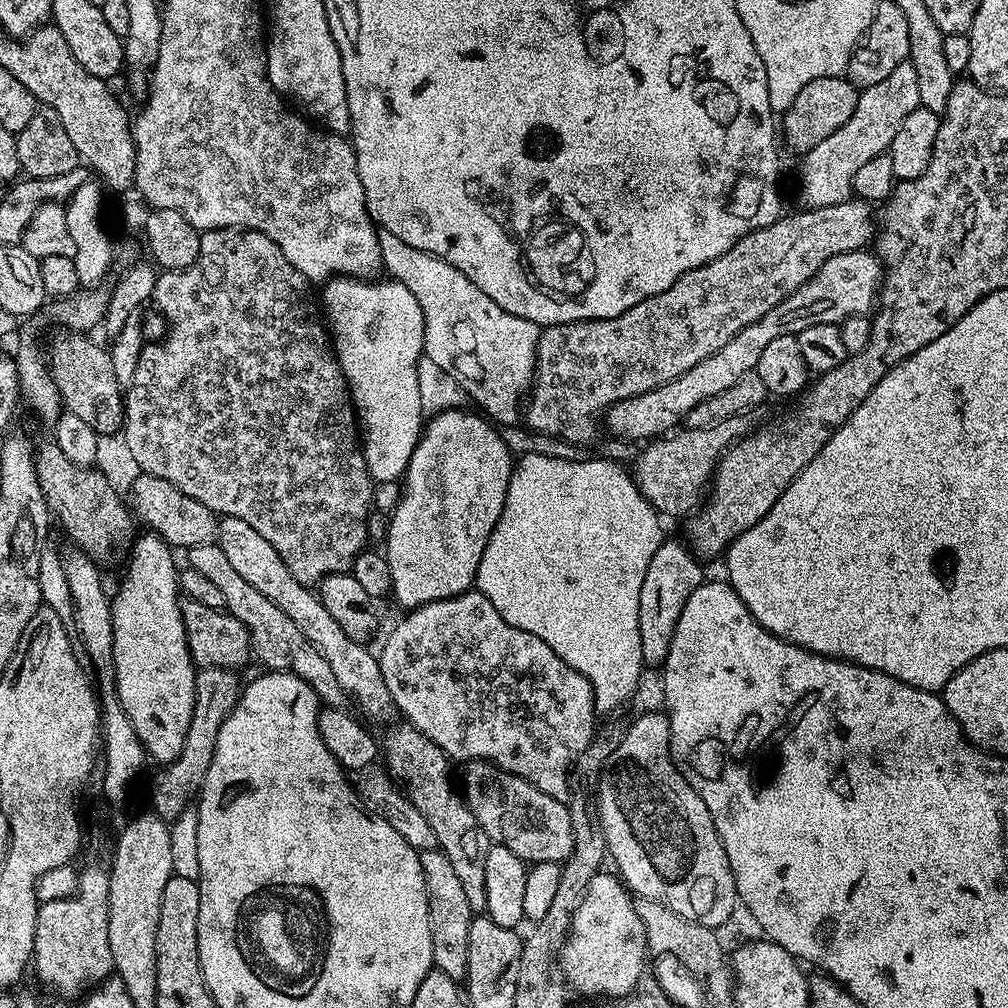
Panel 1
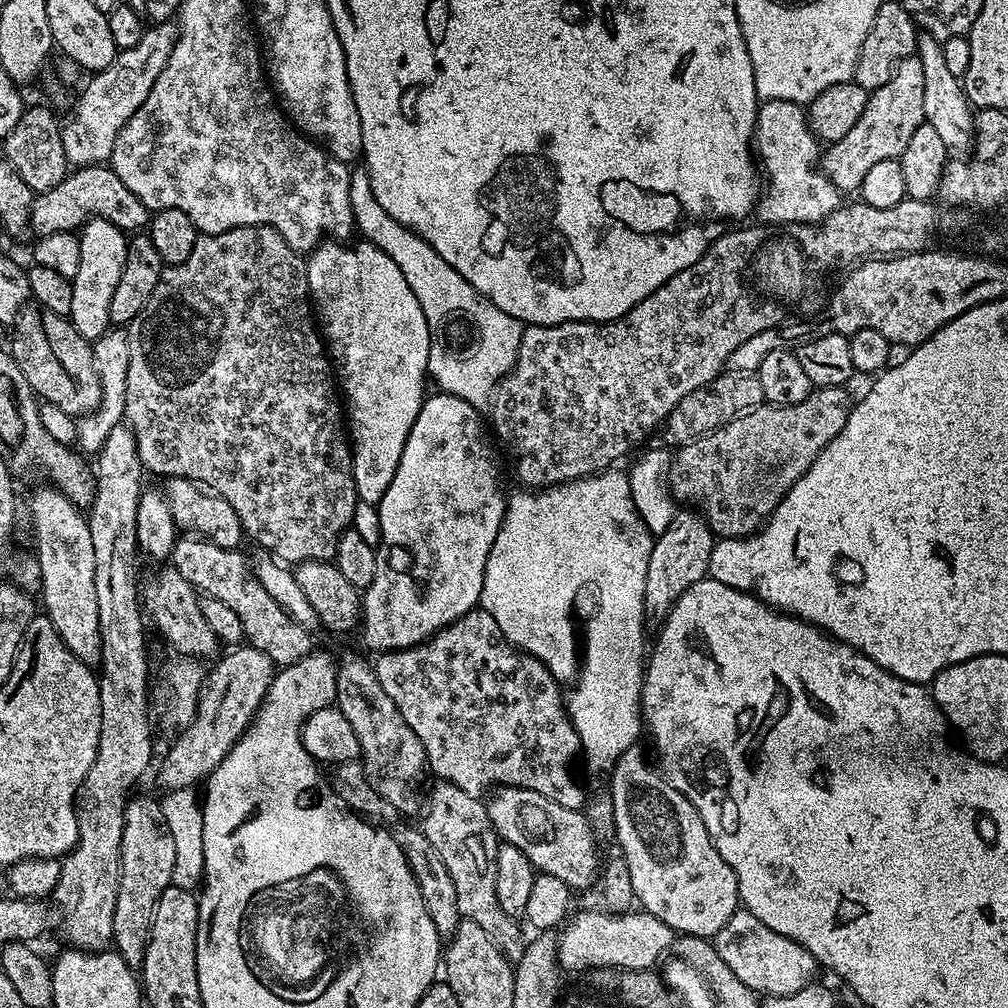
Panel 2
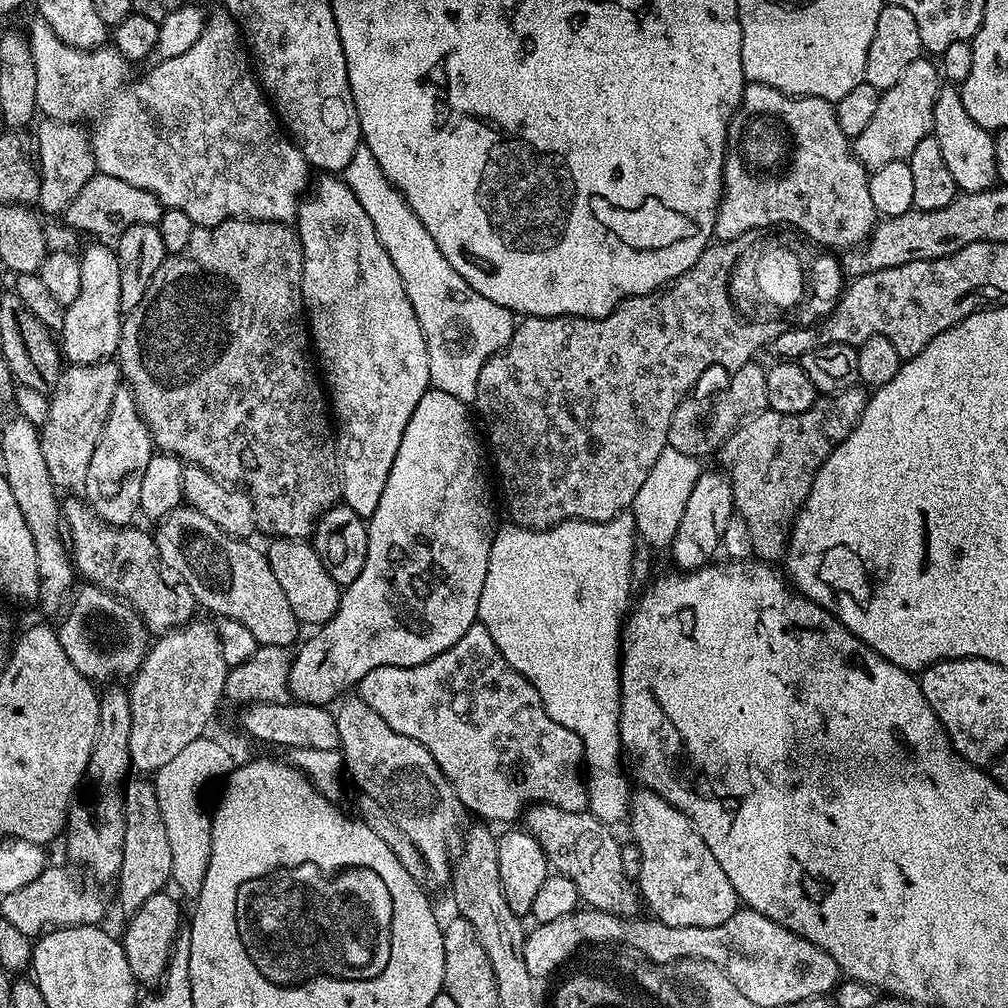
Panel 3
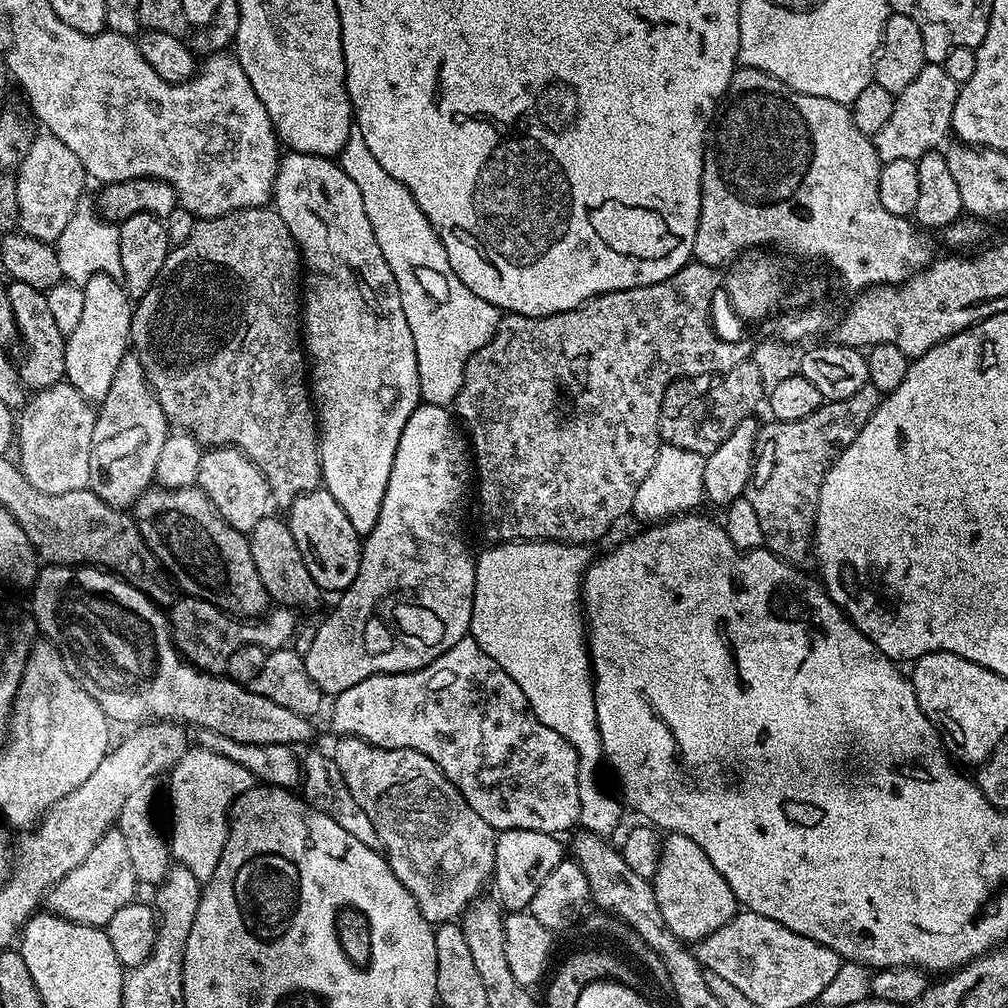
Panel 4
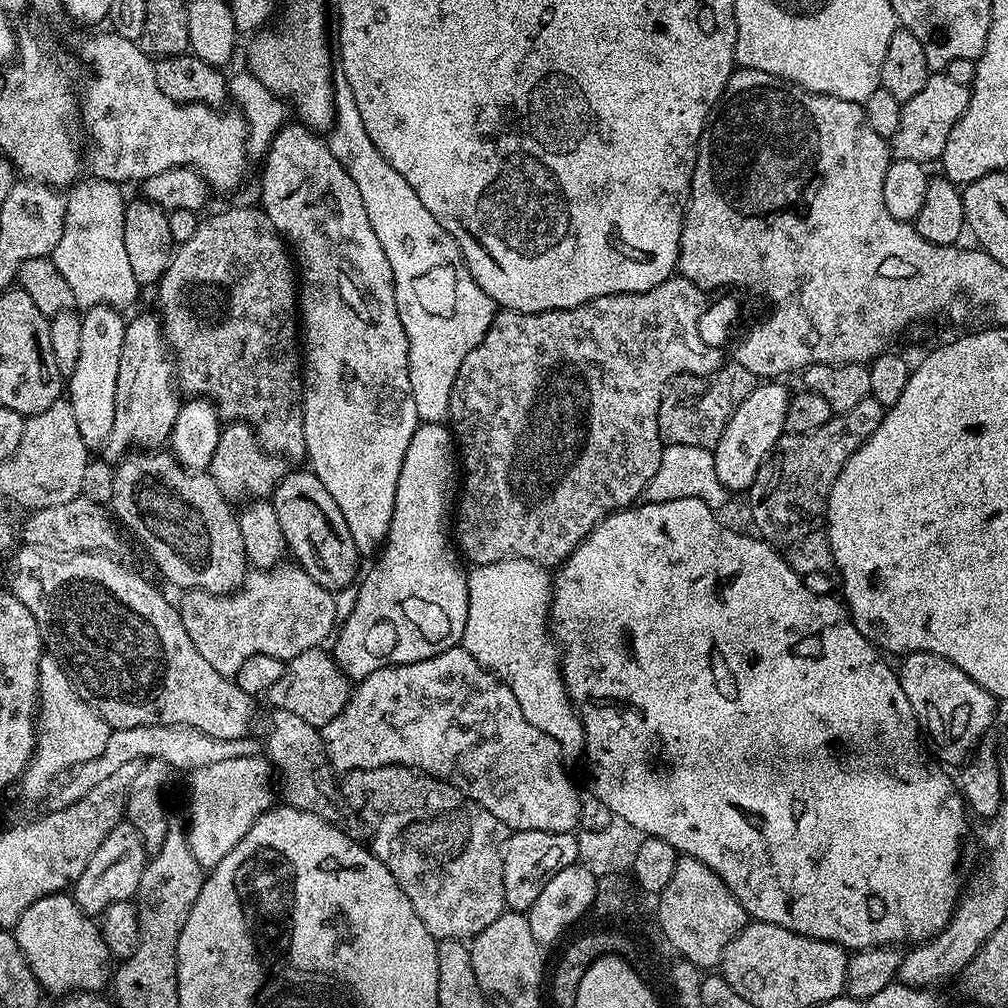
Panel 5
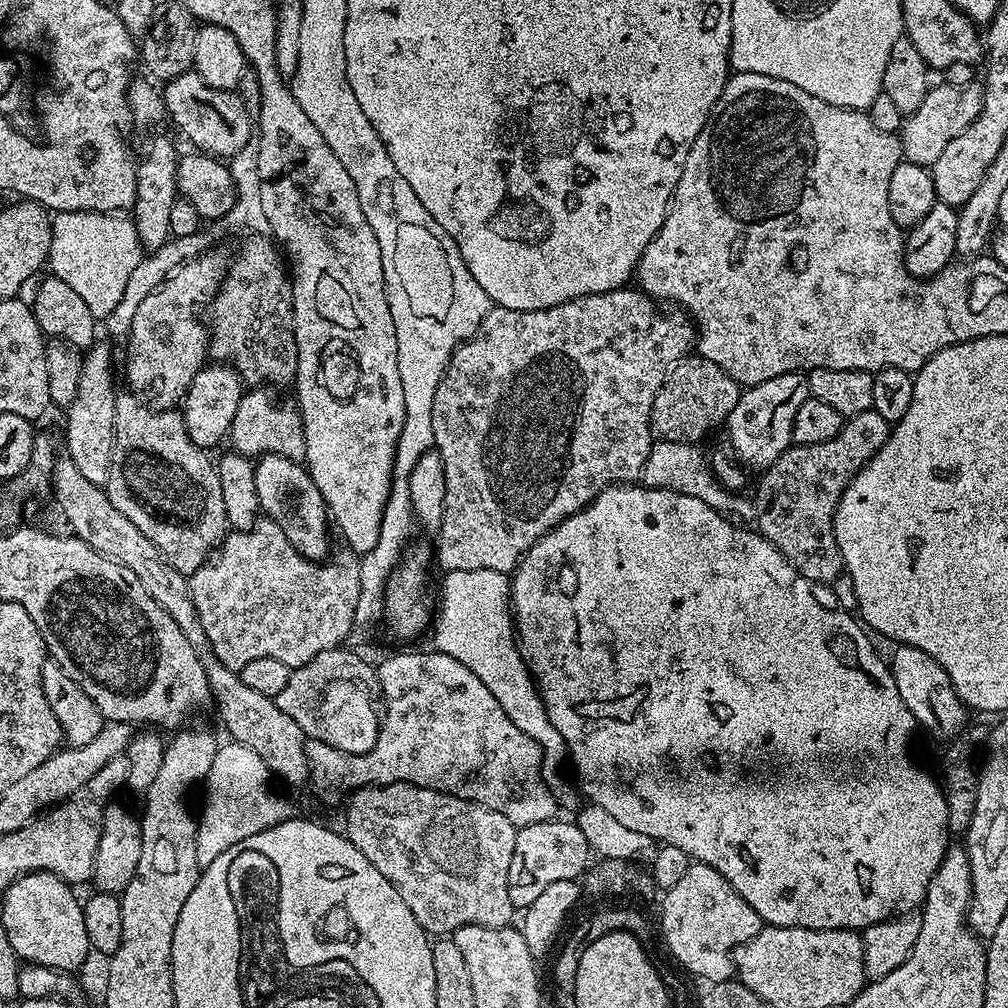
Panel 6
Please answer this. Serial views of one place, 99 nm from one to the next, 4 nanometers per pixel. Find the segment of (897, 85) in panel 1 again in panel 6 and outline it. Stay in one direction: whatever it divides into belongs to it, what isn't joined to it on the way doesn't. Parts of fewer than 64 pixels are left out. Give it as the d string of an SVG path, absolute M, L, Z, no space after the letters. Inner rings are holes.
M943 82L937 84L937 88L936 85L929 87L926 98L922 98L922 106L910 113L898 133L902 156L907 163L930 166L938 162L938 154L942 154L947 144L954 142L954 138L958 138L982 110L983 83L973 82L961 88Z

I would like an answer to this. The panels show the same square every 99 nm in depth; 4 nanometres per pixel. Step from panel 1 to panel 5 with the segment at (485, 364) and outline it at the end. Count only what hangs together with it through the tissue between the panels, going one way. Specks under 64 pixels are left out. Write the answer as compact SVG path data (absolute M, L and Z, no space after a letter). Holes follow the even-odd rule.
M342 74L335 77L332 101L336 116L326 133L326 143L330 154L338 158L342 170L358 186L366 218L370 218L370 226L378 234L382 250L386 250L386 262L390 262L398 314L408 339L408 374L417 417L424 422L443 421L448 415L450 390L458 366L486 338L498 306L478 286L472 271L464 264L460 247L438 226L434 214L422 206L418 194L410 190L410 182L378 154L378 146L366 134L362 114L358 114L354 90L350 90Z

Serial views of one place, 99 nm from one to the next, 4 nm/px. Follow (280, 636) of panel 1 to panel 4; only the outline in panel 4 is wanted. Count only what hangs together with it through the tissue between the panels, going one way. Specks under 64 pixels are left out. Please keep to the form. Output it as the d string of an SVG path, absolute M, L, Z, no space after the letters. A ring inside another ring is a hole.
M153 486L137 498L134 519L146 546L187 595L210 602L236 618L259 618L269 611L270 597L250 554L248 536L221 518L200 487Z

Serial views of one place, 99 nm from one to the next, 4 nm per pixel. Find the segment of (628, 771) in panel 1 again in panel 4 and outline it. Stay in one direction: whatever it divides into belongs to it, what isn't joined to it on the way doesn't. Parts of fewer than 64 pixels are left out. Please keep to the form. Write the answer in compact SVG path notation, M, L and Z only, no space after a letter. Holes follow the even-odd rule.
M677 832L665 835L660 845L660 865L656 871L654 879L651 881L652 889L658 898L658 910L662 910L662 918L666 926L679 938L685 942L695 942L714 934L718 926L726 926L730 918L738 911L738 901L736 895L730 890L726 878L714 870L714 862L706 858L706 850L698 846L690 838L686 838Z

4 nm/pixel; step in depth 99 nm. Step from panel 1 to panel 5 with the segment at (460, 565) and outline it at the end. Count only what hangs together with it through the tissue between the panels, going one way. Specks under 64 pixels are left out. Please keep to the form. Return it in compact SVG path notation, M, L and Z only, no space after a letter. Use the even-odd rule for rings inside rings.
M417 423L414 438L410 438L410 446L406 446L406 458L402 458L388 538L375 557L376 565L365 574L364 581L363 576L359 581L360 589L359 584L355 589L356 601L335 633L336 645L330 648L332 659L349 681L362 681L374 674L374 670L391 668L393 664L413 664L434 658L448 648L457 647L464 639L468 613L468 578L465 569L460 569L462 560L454 551L449 533L448 536L444 533L444 523L450 520L448 491L452 488L452 475L458 472L457 452L453 433L443 423Z

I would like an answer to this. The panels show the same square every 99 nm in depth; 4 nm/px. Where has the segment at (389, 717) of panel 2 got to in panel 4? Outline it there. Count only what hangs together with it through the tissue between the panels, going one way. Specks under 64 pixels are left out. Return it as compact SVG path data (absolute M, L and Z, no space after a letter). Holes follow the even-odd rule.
M345 736L339 742L334 759L342 770L342 778L346 778L354 802L374 822L380 844L389 848L386 852L388 865L406 890L410 890L420 913L433 926L459 921L483 893L480 891L484 883L487 885L492 879L497 829L470 810L470 802L462 798L444 771L426 758L426 754L409 748L376 748L361 736Z

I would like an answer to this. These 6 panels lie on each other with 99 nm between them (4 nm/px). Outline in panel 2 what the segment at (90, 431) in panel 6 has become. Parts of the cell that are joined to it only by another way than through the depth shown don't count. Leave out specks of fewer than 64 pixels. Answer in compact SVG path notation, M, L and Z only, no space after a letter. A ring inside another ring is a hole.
M95 218L84 223L78 232L80 253L78 274L71 276L72 297L70 298L70 319L74 330L90 342L95 342L110 327L110 298L114 298L114 286L122 278L122 266L126 266L129 237L118 226Z

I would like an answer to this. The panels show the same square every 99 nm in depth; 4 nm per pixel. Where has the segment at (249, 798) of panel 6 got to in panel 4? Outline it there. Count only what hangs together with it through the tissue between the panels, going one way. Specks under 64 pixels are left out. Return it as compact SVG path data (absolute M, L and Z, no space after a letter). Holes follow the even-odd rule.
M192 746L178 758L167 780L172 825L166 828L166 839L171 859L179 867L190 870L194 878L207 882L214 870L218 870L228 840L230 809L238 797L253 788L254 778L246 766L238 766L238 762L209 748Z

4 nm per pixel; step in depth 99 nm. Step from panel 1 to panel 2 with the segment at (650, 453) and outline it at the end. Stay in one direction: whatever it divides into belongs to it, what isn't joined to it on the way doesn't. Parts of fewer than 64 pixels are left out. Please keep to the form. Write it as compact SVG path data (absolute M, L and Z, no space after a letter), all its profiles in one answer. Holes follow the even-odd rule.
M844 386L813 387L808 397L797 404L766 402L750 414L716 428L694 442L679 445L671 457L671 468L668 472L668 483L673 497L681 505L699 510L717 537L738 538L759 532L765 520L778 506L778 502L782 502L790 486L794 486L794 482L798 482L798 478L802 478L802 474L810 470L814 458L818 458L824 447L840 433L842 426L846 426L846 418L850 418L854 403L854 396L848 390Z

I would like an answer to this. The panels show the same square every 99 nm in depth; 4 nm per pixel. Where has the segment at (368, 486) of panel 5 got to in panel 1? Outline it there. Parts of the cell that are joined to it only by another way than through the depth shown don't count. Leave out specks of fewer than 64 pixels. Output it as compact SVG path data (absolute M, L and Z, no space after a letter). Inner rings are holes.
M350 276L327 281L323 285L322 312L352 394L368 475L379 485L403 477L426 423L418 390L418 364L424 355L424 315L418 298L402 282L384 278L381 284L372 283L376 282Z

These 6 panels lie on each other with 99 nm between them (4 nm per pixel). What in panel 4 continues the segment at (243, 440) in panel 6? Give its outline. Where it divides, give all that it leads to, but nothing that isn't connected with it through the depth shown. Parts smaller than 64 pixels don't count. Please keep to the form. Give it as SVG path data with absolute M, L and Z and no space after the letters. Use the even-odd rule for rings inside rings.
M212 446L201 451L196 484L208 495L221 518L234 530L250 534L258 522L273 515L272 487L259 466L240 448Z

